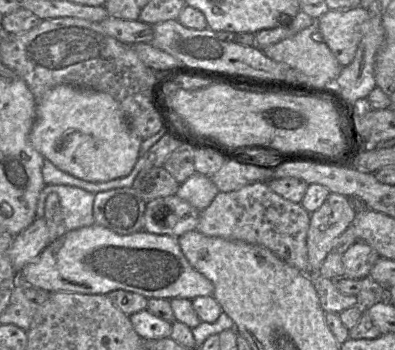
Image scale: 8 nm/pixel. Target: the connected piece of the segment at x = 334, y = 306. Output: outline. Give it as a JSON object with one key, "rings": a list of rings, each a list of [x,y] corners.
{"rings":[[[318,274],[309,276],[312,278],[320,306],[325,313],[339,314],[346,309],[359,306],[357,297],[340,293],[334,285],[334,280]]]}

